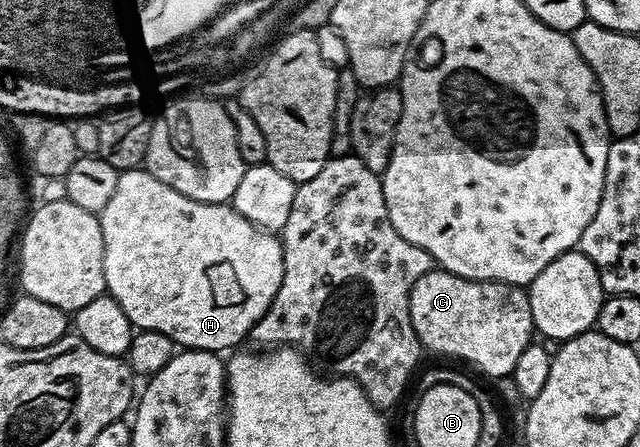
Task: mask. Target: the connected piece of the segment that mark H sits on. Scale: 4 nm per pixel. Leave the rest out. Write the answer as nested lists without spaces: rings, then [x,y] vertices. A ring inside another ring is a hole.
[[[147,169],[126,170],[121,173],[118,185],[114,187],[114,196],[110,196],[106,208],[98,215],[102,228],[102,240],[104,241],[104,285],[109,298],[114,299],[126,312],[126,316],[132,321],[136,330],[153,330],[162,332],[162,336],[170,336],[177,347],[189,350],[211,350],[213,352],[231,351],[239,347],[243,338],[247,339],[256,327],[256,321],[270,308],[278,288],[282,284],[282,272],[284,261],[282,260],[282,244],[275,233],[263,230],[254,225],[246,216],[242,216],[231,205],[218,202],[199,202],[190,196],[182,196],[170,184],[162,184]]]

